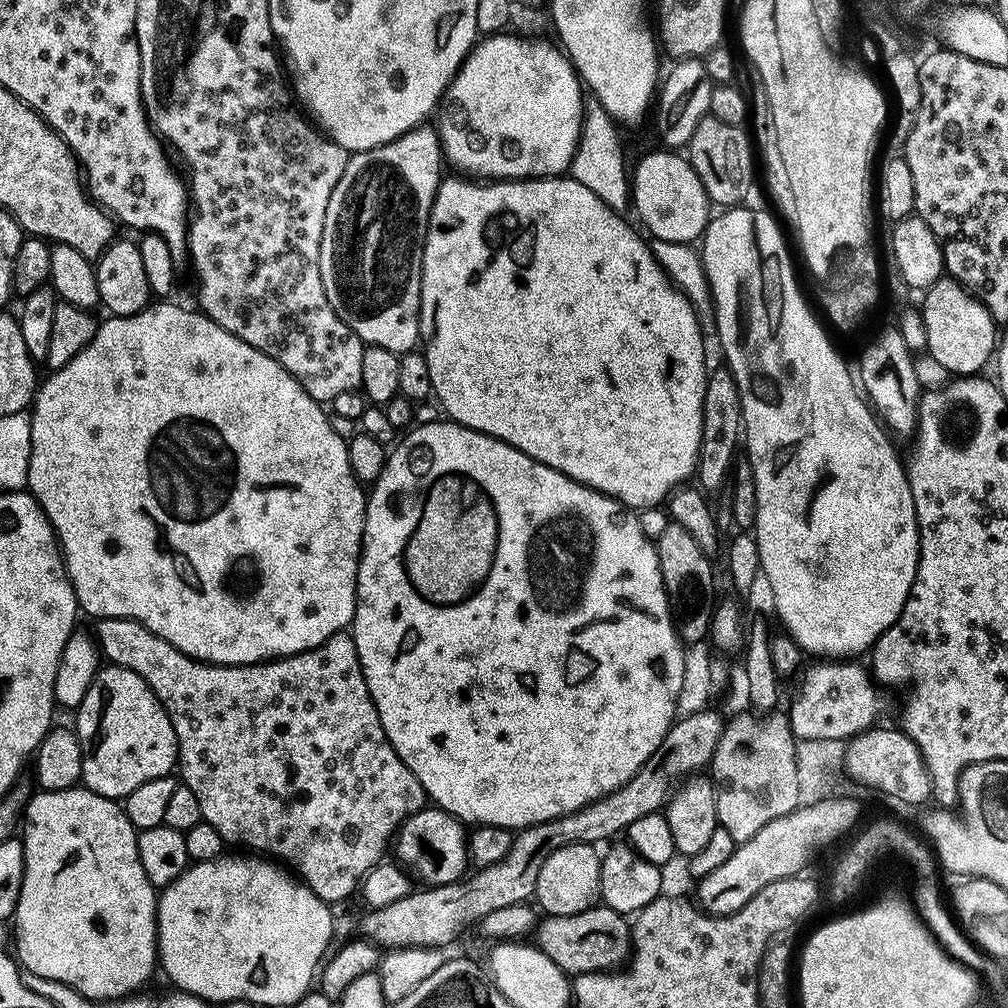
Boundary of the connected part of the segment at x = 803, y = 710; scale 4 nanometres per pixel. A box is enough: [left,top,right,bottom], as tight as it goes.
[789,662,880,742]

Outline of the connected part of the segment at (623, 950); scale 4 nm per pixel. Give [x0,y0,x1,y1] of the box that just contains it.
[534,906,632,978]

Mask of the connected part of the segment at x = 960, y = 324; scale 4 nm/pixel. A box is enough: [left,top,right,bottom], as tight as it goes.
[922,278,997,378]

